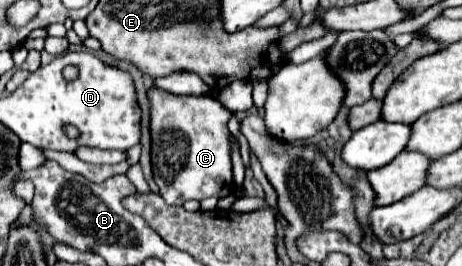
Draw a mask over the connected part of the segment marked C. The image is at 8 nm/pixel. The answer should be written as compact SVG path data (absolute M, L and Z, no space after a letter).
M149 89L149 115L151 115L151 165L153 177L159 187L161 197L169 205L183 205L187 199L207 199L207 197L225 197L235 191L231 157L229 157L229 129L227 121L231 111L223 107L211 95L173 95L163 89Z

